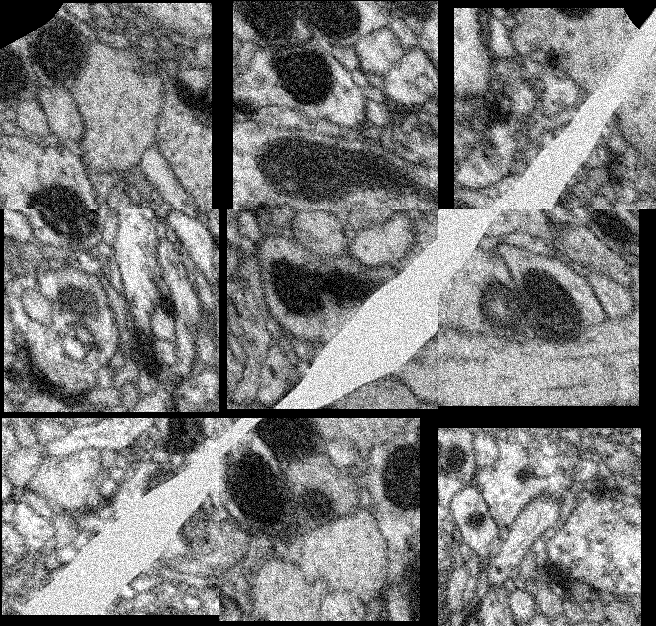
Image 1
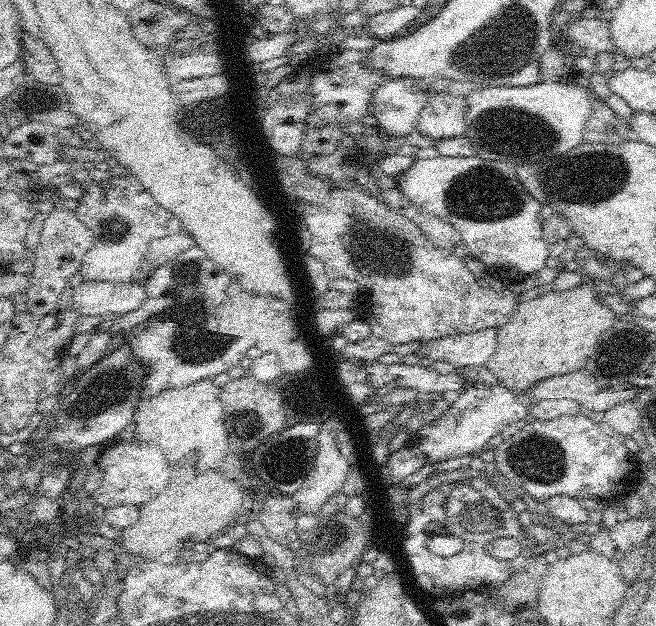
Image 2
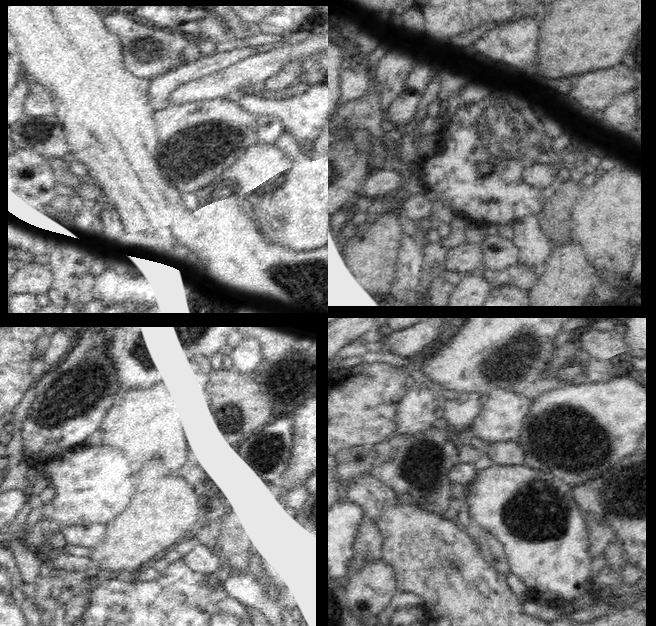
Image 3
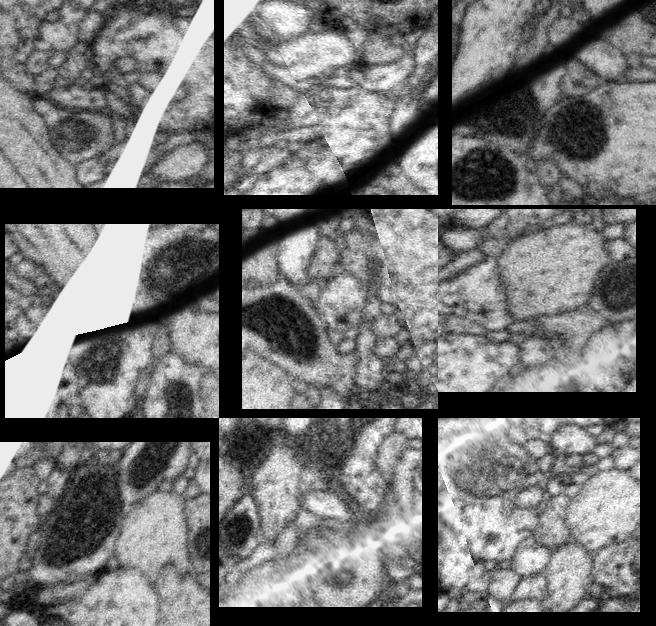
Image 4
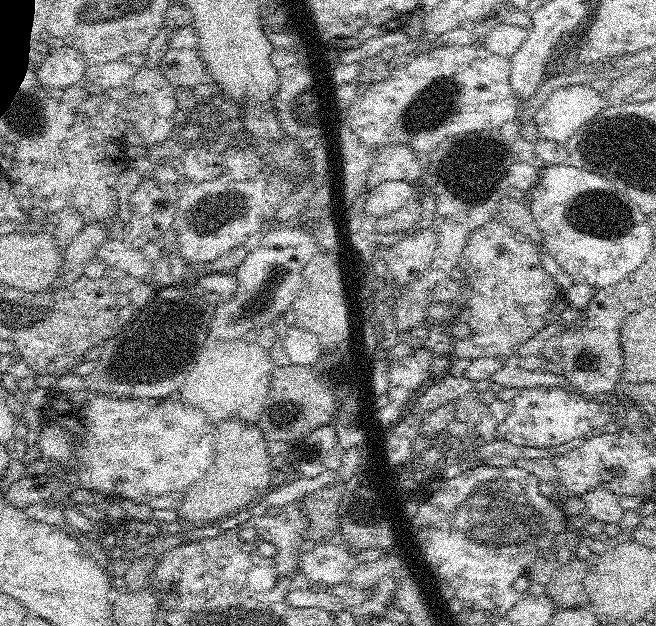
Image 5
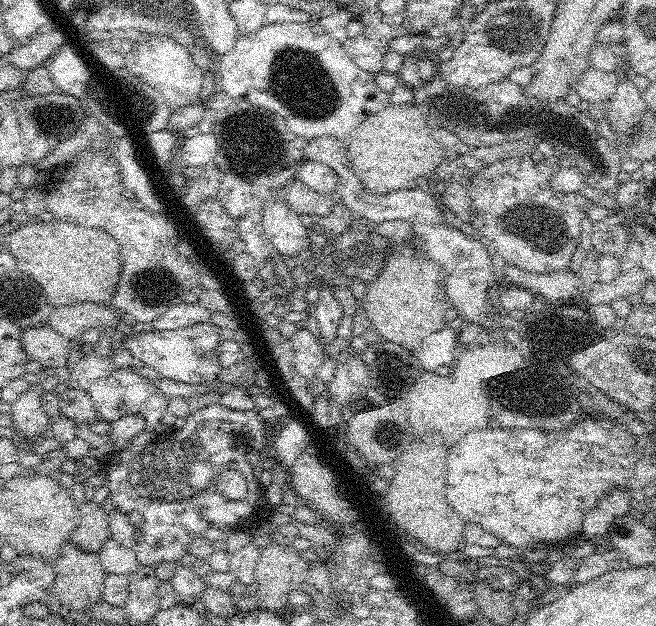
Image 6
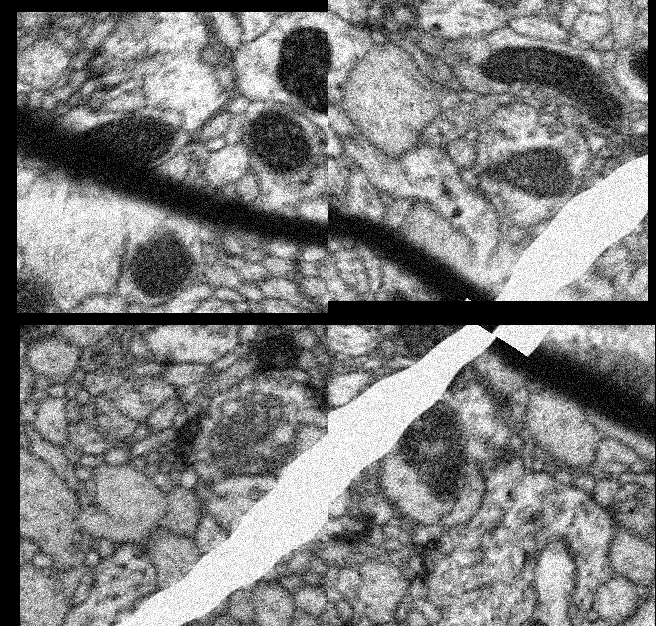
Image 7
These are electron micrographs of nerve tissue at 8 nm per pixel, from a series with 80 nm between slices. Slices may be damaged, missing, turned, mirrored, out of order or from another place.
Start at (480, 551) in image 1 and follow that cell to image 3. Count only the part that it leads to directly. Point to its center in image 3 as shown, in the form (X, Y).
(113, 288)

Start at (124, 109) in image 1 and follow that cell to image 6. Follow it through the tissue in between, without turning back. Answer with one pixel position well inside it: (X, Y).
(75, 263)

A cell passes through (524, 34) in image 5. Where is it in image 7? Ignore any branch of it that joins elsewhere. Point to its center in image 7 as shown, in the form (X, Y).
(254, 17)

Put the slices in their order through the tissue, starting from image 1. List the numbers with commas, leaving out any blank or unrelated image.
1, 2, 3, 4, 5, 6, 7

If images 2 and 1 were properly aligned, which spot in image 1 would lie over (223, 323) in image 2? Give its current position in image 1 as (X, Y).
(386, 431)

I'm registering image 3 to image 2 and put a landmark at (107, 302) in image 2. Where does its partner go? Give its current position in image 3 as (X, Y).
(127, 296)

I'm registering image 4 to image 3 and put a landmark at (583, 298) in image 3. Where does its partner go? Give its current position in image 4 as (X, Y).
(584, 599)

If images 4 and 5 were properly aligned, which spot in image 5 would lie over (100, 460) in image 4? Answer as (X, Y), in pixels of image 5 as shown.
(186, 297)

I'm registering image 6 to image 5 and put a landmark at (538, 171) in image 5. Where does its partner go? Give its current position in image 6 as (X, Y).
(190, 141)

